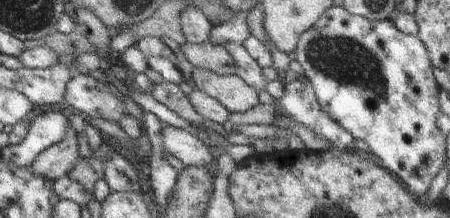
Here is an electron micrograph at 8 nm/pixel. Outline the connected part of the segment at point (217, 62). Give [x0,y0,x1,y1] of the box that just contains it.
[179,44,237,75]

